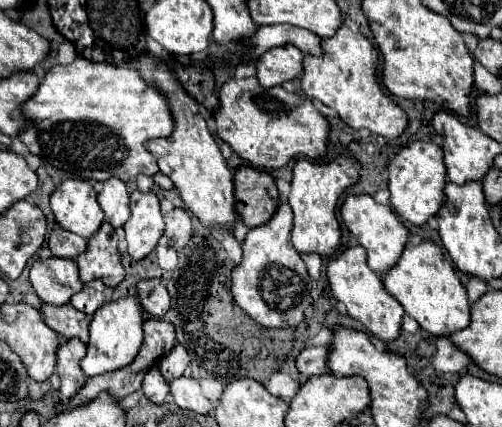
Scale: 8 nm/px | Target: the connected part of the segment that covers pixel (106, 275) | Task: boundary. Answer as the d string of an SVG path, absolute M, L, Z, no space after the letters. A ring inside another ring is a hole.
M105 221L101 229L89 239L87 251L75 259L83 283L99 279L107 287L117 287L125 279L121 255L117 251L115 229Z

